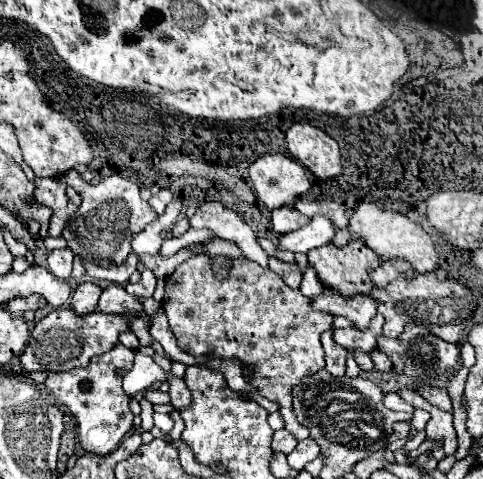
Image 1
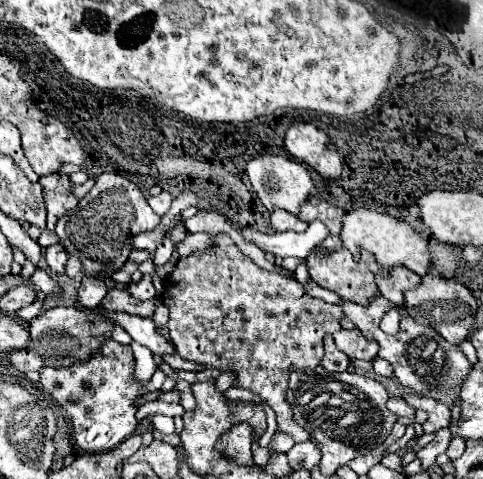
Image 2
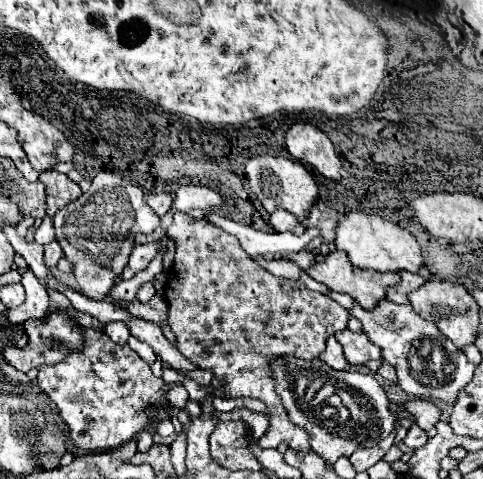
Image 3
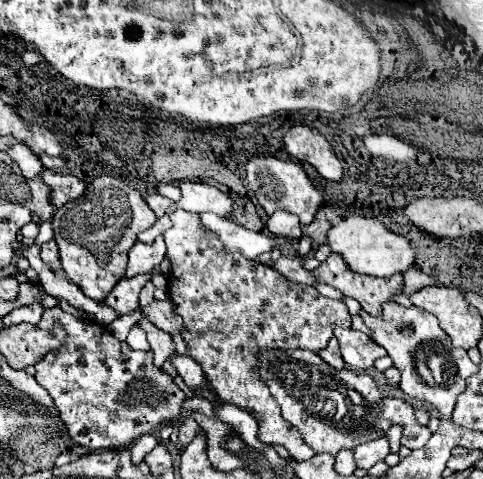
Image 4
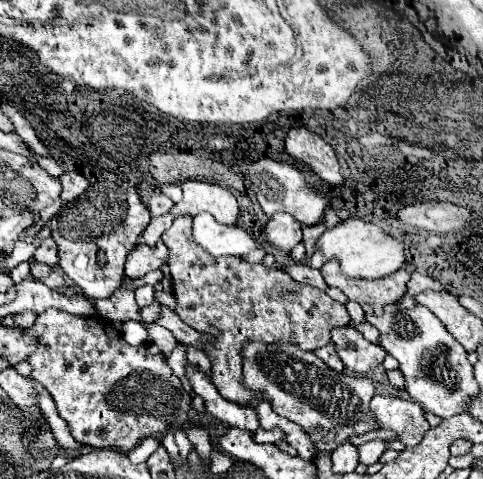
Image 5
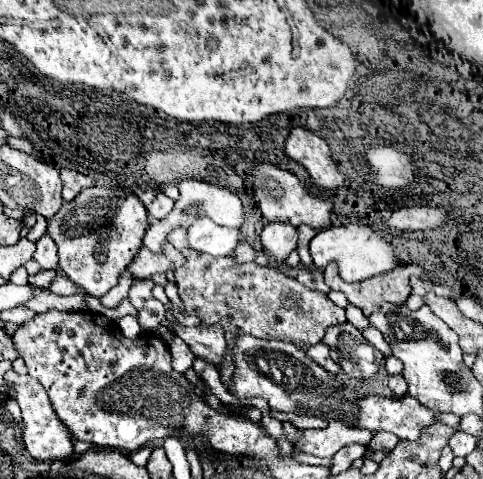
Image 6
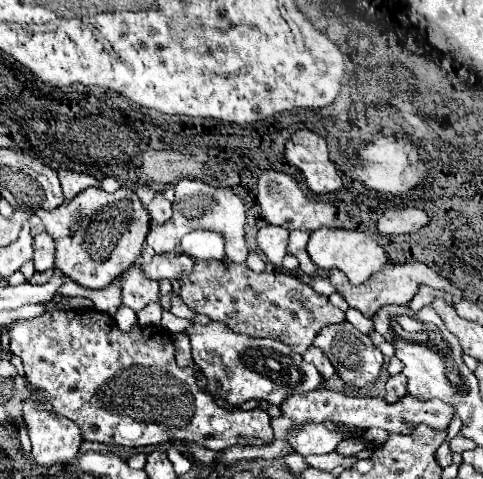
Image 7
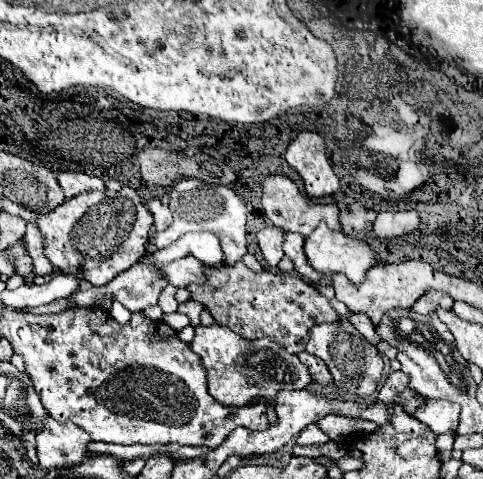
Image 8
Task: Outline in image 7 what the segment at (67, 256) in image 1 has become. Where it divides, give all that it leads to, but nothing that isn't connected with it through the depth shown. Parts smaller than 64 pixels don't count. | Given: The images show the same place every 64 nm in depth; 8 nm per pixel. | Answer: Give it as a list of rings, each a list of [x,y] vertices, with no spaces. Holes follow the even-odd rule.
[[[40,232],[32,238],[32,246],[34,246],[36,272],[54,270],[54,240],[46,232]]]

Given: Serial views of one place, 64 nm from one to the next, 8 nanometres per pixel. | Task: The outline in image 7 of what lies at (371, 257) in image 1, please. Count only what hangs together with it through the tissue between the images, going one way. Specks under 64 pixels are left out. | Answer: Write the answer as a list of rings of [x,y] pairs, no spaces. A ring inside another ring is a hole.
[[[406,262],[406,264],[388,264],[386,268],[382,268],[380,272],[372,274],[364,284],[360,286],[352,286],[348,284],[348,278],[340,272],[340,270],[330,270],[328,272],[328,278],[330,282],[334,284],[336,292],[348,302],[350,308],[356,308],[360,310],[364,316],[372,318],[382,306],[388,306],[388,304],[400,304],[400,306],[406,306],[412,296],[416,296],[418,288],[422,284],[426,286],[432,286],[432,288],[438,288],[438,290],[444,290],[444,292],[450,292],[452,296],[458,296],[458,298],[466,298],[466,290],[458,288],[454,282],[446,282],[446,278],[440,278],[432,268],[428,268],[426,264],[422,262]]]

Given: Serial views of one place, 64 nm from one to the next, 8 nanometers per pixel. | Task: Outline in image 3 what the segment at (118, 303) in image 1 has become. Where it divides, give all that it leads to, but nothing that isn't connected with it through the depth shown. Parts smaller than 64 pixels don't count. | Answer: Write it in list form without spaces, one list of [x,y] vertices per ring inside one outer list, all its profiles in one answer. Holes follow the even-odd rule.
[[[154,296],[150,302],[142,304],[138,300],[134,300],[132,304],[128,304],[126,308],[132,316],[154,322],[158,326],[168,326],[168,302],[162,296]]]

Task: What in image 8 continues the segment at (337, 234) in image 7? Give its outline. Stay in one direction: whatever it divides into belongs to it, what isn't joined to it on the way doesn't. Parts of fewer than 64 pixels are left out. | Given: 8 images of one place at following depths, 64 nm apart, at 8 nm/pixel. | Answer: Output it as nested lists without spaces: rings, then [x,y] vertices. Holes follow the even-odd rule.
[[[318,224],[318,228],[310,236],[306,236],[304,252],[306,252],[310,266],[316,272],[320,272],[320,274],[338,274],[340,272],[340,274],[346,274],[356,284],[360,284],[364,280],[366,270],[376,264],[374,252],[364,242],[346,238],[342,232],[332,232],[326,224]]]

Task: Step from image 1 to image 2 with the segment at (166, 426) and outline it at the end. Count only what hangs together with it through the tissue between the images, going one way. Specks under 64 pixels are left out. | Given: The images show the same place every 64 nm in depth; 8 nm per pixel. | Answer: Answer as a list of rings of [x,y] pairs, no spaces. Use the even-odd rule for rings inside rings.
[[[155,415],[152,423],[156,430],[160,430],[162,434],[172,434],[174,432],[174,420],[165,415]]]

